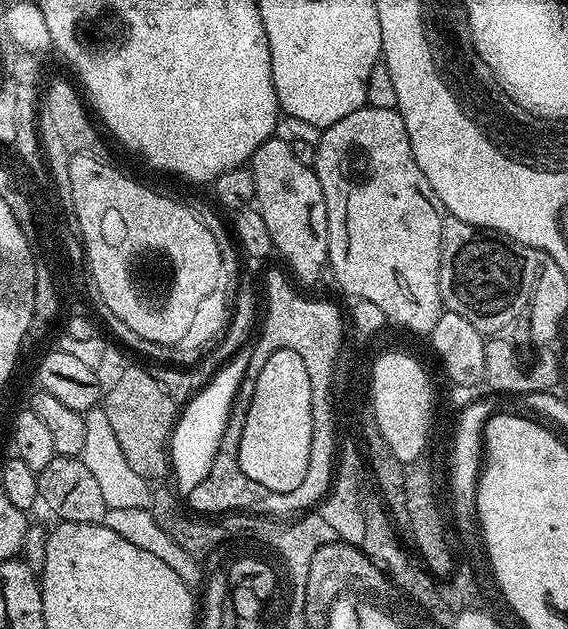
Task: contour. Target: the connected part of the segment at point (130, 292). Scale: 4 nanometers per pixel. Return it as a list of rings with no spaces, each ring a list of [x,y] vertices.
[[[82,153],[72,154],[69,158],[69,171],[71,183],[71,198],[74,204],[74,218],[77,220],[77,233],[79,234],[80,242],[84,246],[84,257],[87,262],[87,273],[93,276],[91,285],[98,289],[99,295],[103,303],[111,309],[111,311],[126,324],[131,331],[135,331],[135,335],[144,340],[149,340],[151,343],[158,343],[159,341],[171,341],[181,337],[193,315],[197,305],[201,303],[201,297],[205,297],[211,287],[217,281],[217,271],[219,271],[219,261],[217,260],[217,249],[213,246],[213,239],[201,225],[197,225],[193,217],[186,213],[185,209],[178,208],[174,205],[174,196],[167,195],[164,197],[161,193],[156,193],[153,189],[148,189],[145,185],[140,185],[137,181],[132,181],[125,173],[120,173],[117,169],[112,169],[105,164],[100,158],[85,156]]]

